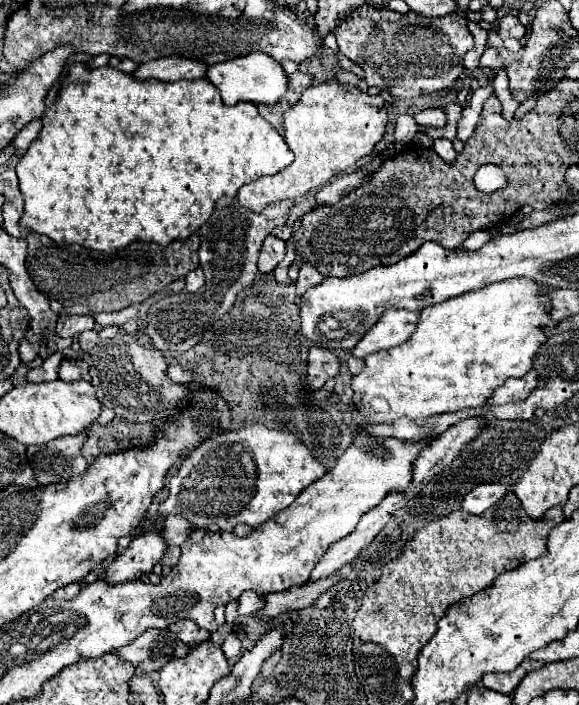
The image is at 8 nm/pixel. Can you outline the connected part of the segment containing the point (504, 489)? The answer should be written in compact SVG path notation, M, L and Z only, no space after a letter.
M480 484L472 492L468 492L462 500L462 510L470 514L482 514L490 506L494 506L500 498L504 498L508 492L512 492L512 486L506 484Z

